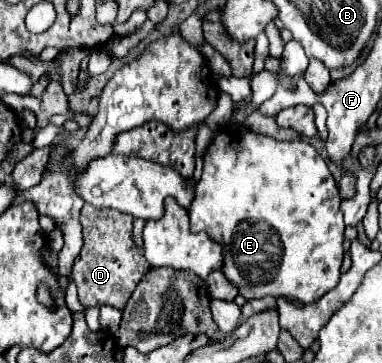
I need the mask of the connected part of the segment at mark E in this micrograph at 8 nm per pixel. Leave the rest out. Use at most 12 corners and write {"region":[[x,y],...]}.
{"region":[[246,126],[204,164],[190,228],[246,298],[340,280],[322,156]]}

